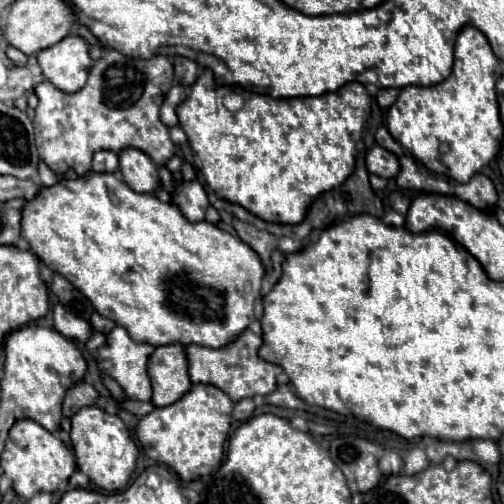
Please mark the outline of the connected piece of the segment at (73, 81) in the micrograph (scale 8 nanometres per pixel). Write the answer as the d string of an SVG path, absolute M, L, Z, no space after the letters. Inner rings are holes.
M66 36L36 56L42 74L62 92L78 92L86 84L92 58L88 54L88 42L82 36Z

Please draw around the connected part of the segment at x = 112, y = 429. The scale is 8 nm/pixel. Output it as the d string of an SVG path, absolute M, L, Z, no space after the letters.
M86 406L80 408L72 416L72 430L70 430L70 440L74 446L76 462L78 468L100 488L114 492L122 490L128 486L130 476L136 468L136 458L138 458L138 448L130 436L130 430L126 424L116 416L108 414L98 406Z

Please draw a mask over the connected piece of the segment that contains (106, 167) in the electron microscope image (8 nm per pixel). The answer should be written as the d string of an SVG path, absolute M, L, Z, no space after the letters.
M98 150L92 158L94 172L116 172L118 170L118 154L112 150Z

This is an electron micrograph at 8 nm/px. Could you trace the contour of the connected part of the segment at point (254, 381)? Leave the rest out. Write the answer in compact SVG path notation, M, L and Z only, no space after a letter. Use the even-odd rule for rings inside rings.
M248 328L238 338L234 338L232 342L228 342L222 348L186 344L184 350L186 350L186 358L188 358L190 380L194 384L202 382L202 384L218 386L222 392L228 394L228 398L232 402L238 402L242 398L252 398L256 394L260 394L260 396L270 394L276 388L276 376L282 372L282 368L258 358L256 352L258 352L260 344L262 344L262 338Z

